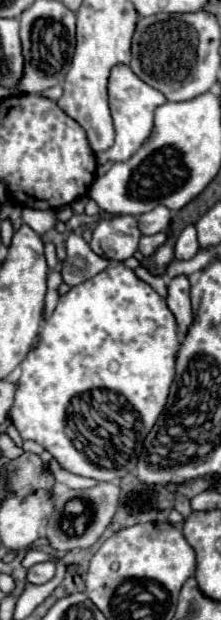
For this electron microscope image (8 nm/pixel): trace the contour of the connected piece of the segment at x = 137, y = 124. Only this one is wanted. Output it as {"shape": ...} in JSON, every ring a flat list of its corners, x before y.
{"shape":[[123,64,115,66,111,70,111,78,109,78,109,106,111,106,111,116,113,116,113,124,115,124,115,142,107,152,95,154,97,162,105,164,105,162,129,160,151,134,155,108,165,102,167,102,167,98,159,90,151,88,141,78,137,78,129,66,123,66]]}

